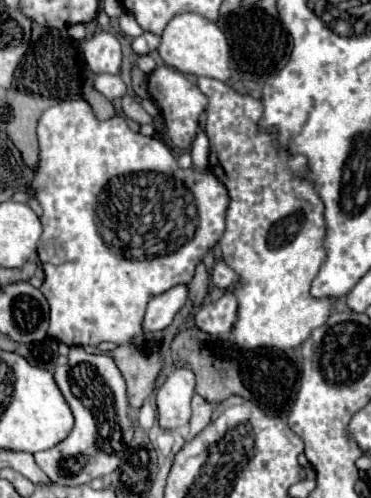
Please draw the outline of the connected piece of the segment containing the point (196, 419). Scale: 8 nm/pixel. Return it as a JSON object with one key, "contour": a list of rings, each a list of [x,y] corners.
{"contour":[[[193,395],[193,403],[191,403],[193,415],[189,421],[189,435],[185,437],[185,441],[189,443],[191,439],[195,439],[195,435],[199,435],[211,421],[211,413],[213,413],[213,405],[207,403],[203,397]]]}

